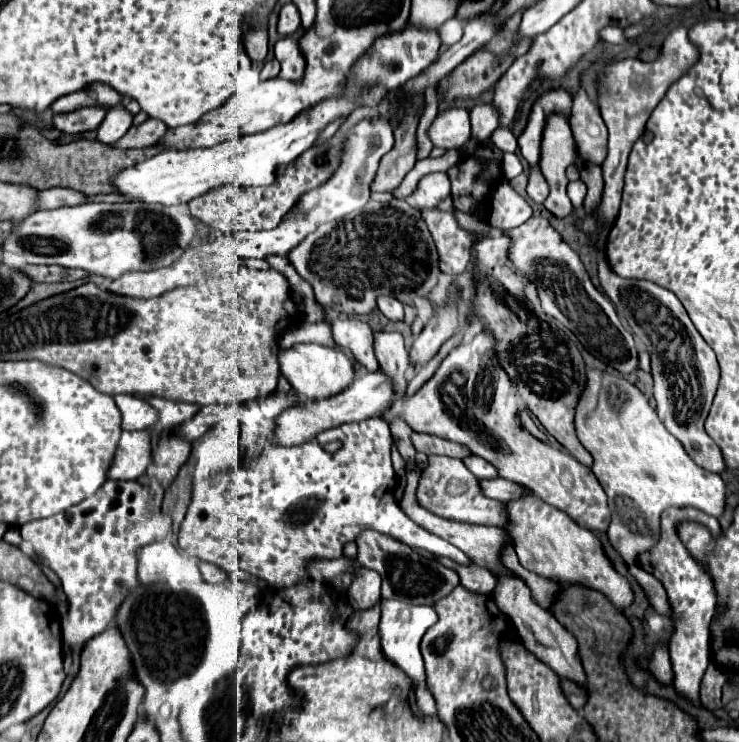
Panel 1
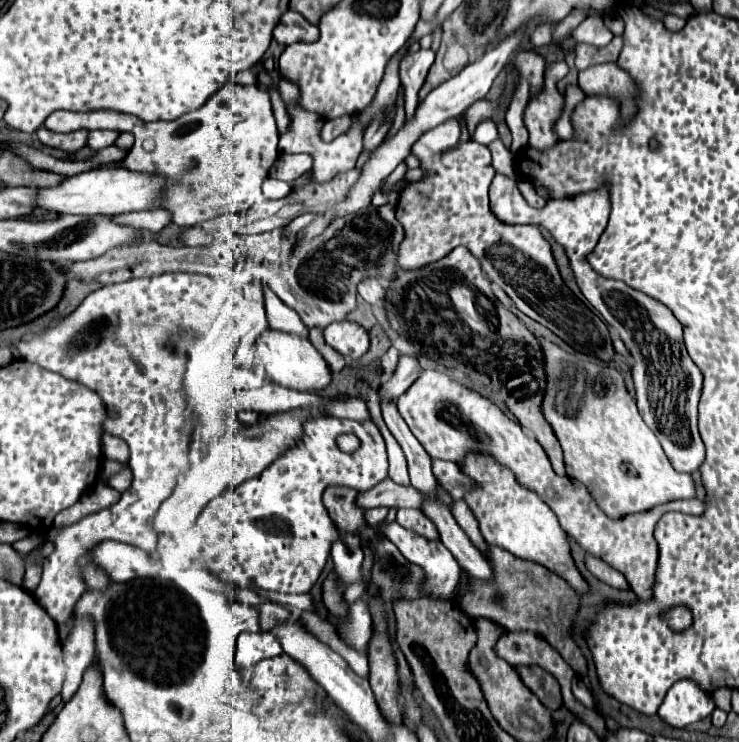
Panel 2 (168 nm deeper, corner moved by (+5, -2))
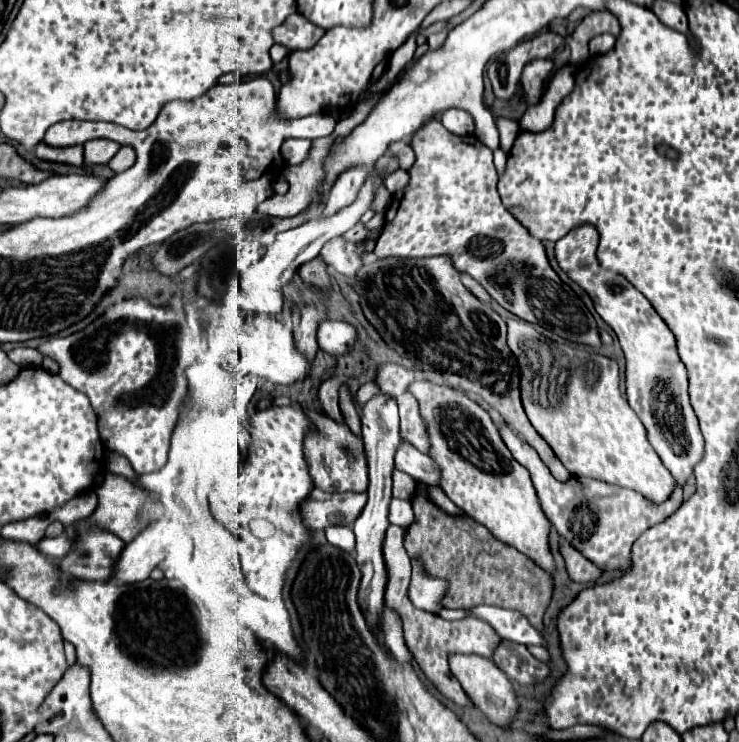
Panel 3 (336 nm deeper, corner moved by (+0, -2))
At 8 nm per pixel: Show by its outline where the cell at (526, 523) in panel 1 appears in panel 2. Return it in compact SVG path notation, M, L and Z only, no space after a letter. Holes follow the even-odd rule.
M468 455L458 465L478 483L478 487L466 495L466 503L478 519L480 531L490 545L502 547L518 559L544 565L546 569L564 577L578 593L586 593L590 589L570 555L572 549L566 531L560 527L552 509L536 493L518 485L510 469L502 469L488 455Z

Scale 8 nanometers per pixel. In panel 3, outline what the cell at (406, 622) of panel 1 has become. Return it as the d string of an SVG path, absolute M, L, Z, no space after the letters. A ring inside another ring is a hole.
M329 527L325 529L325 537L331 545L341 547L343 551L355 553L355 535L349 527Z

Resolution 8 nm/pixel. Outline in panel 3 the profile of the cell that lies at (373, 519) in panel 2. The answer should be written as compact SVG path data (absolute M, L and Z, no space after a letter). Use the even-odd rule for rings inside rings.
M393 471L393 497L411 499L415 521L405 531L405 549L411 559L423 563L429 577L441 577L449 581L449 593L445 593L443 607L447 609L473 609L477 605L493 605L503 609L521 611L529 623L541 631L543 613L551 601L553 583L551 575L539 569L527 555L497 541L481 523L469 515L449 515L435 503L415 493L415 479Z

